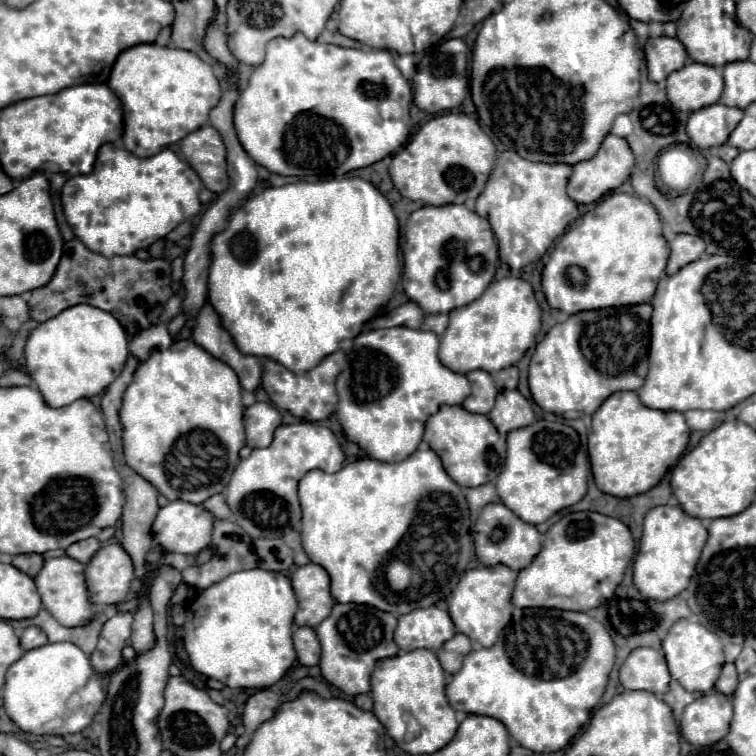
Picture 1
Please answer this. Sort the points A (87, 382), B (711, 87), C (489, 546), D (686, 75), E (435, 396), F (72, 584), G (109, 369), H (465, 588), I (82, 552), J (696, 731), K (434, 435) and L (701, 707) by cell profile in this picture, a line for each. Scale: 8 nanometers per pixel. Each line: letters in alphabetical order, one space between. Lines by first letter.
A G
B D
C
E
F
H
I
J L
K

